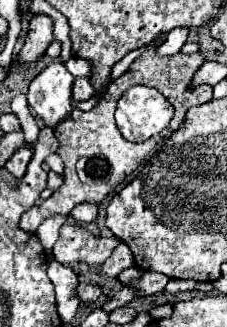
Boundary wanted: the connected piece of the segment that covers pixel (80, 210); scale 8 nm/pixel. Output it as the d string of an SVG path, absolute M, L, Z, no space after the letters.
M80 203L70 211L70 217L78 223L90 223L98 217L98 205L90 205L90 203Z

